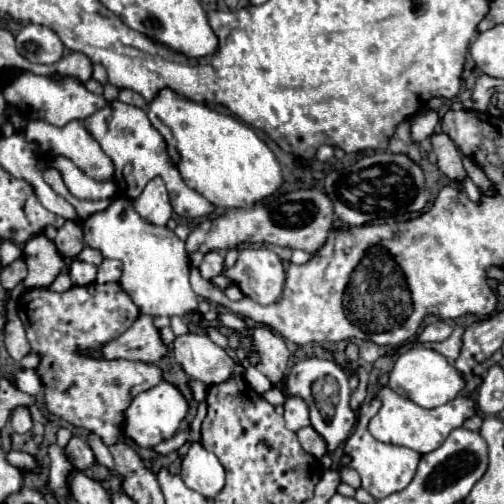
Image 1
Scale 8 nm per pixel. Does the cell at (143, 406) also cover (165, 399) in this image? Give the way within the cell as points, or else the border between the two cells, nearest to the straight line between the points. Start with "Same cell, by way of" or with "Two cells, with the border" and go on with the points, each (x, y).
Same cell, by way of (165, 400)

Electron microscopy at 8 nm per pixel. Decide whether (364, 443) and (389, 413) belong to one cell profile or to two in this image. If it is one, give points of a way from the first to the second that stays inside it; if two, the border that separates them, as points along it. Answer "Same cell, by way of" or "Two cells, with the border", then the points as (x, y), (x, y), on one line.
Two cells, with the border (374, 416), (372, 419), (369, 419), (368, 430), (376, 440), (386, 444), (405, 446), (419, 452), (421, 455)

